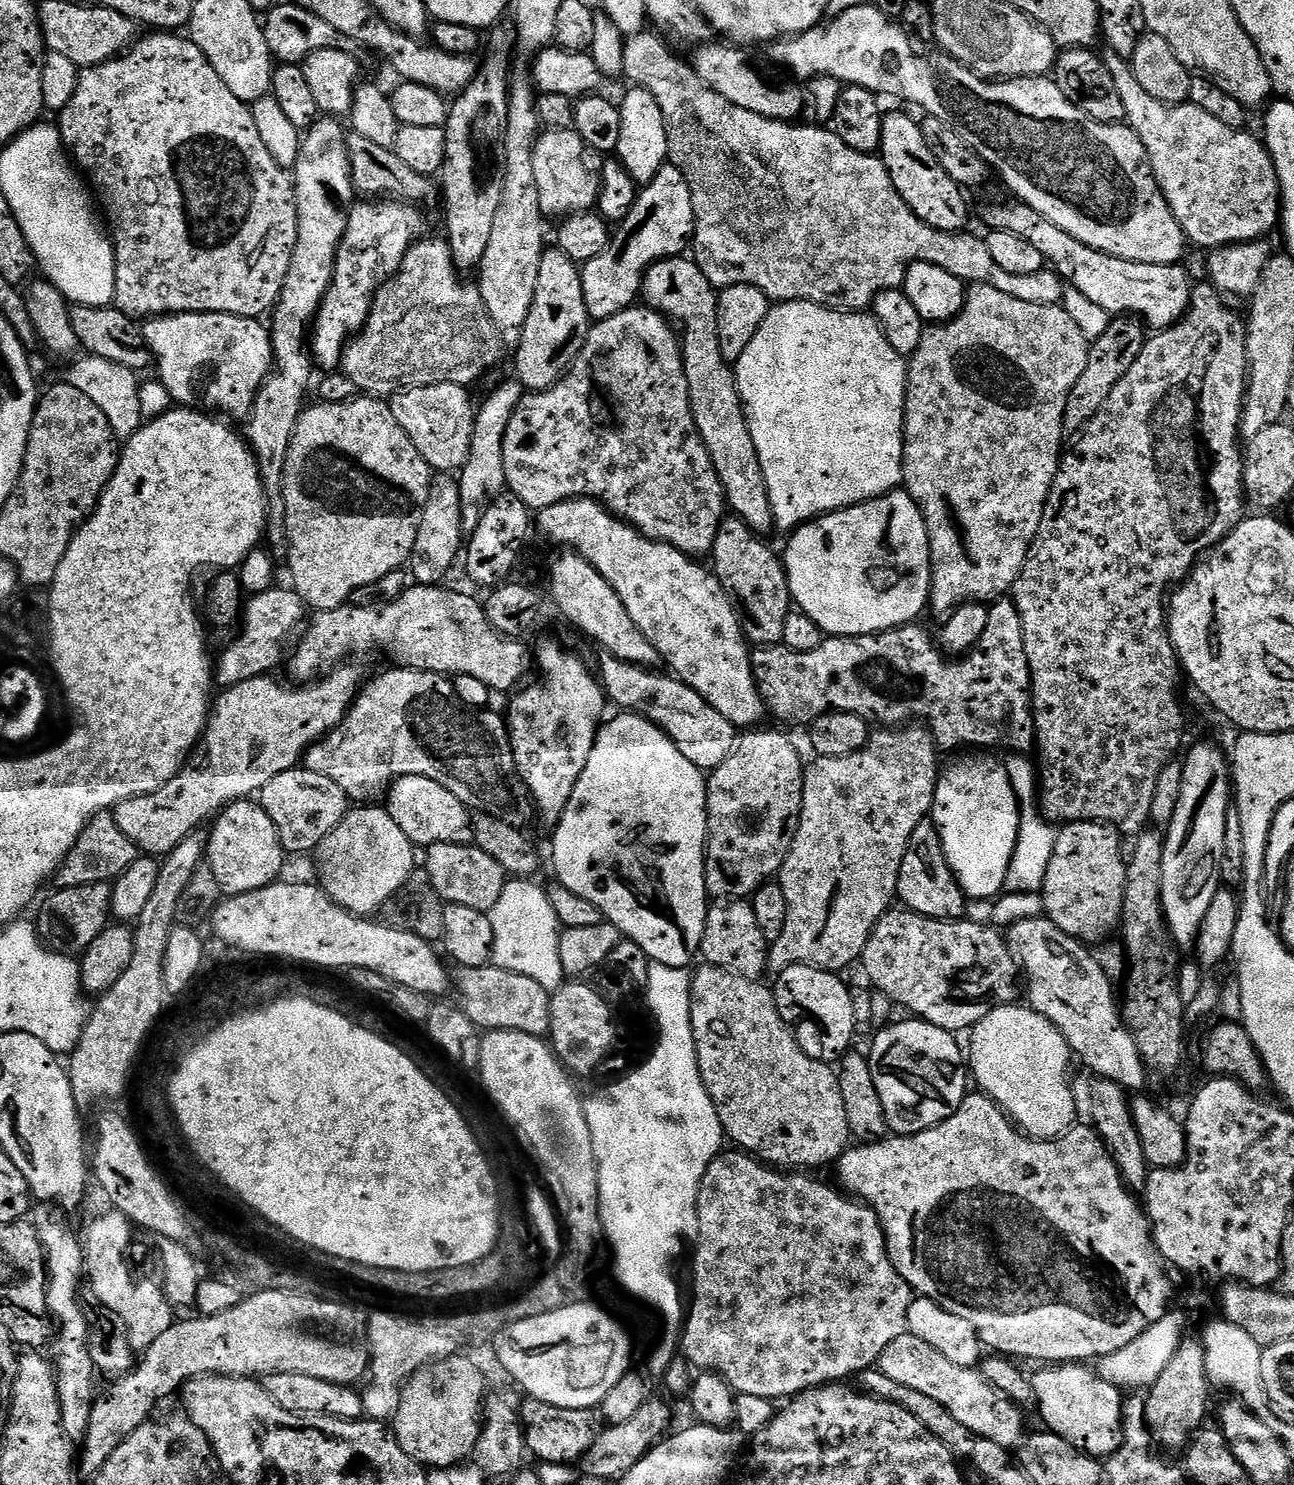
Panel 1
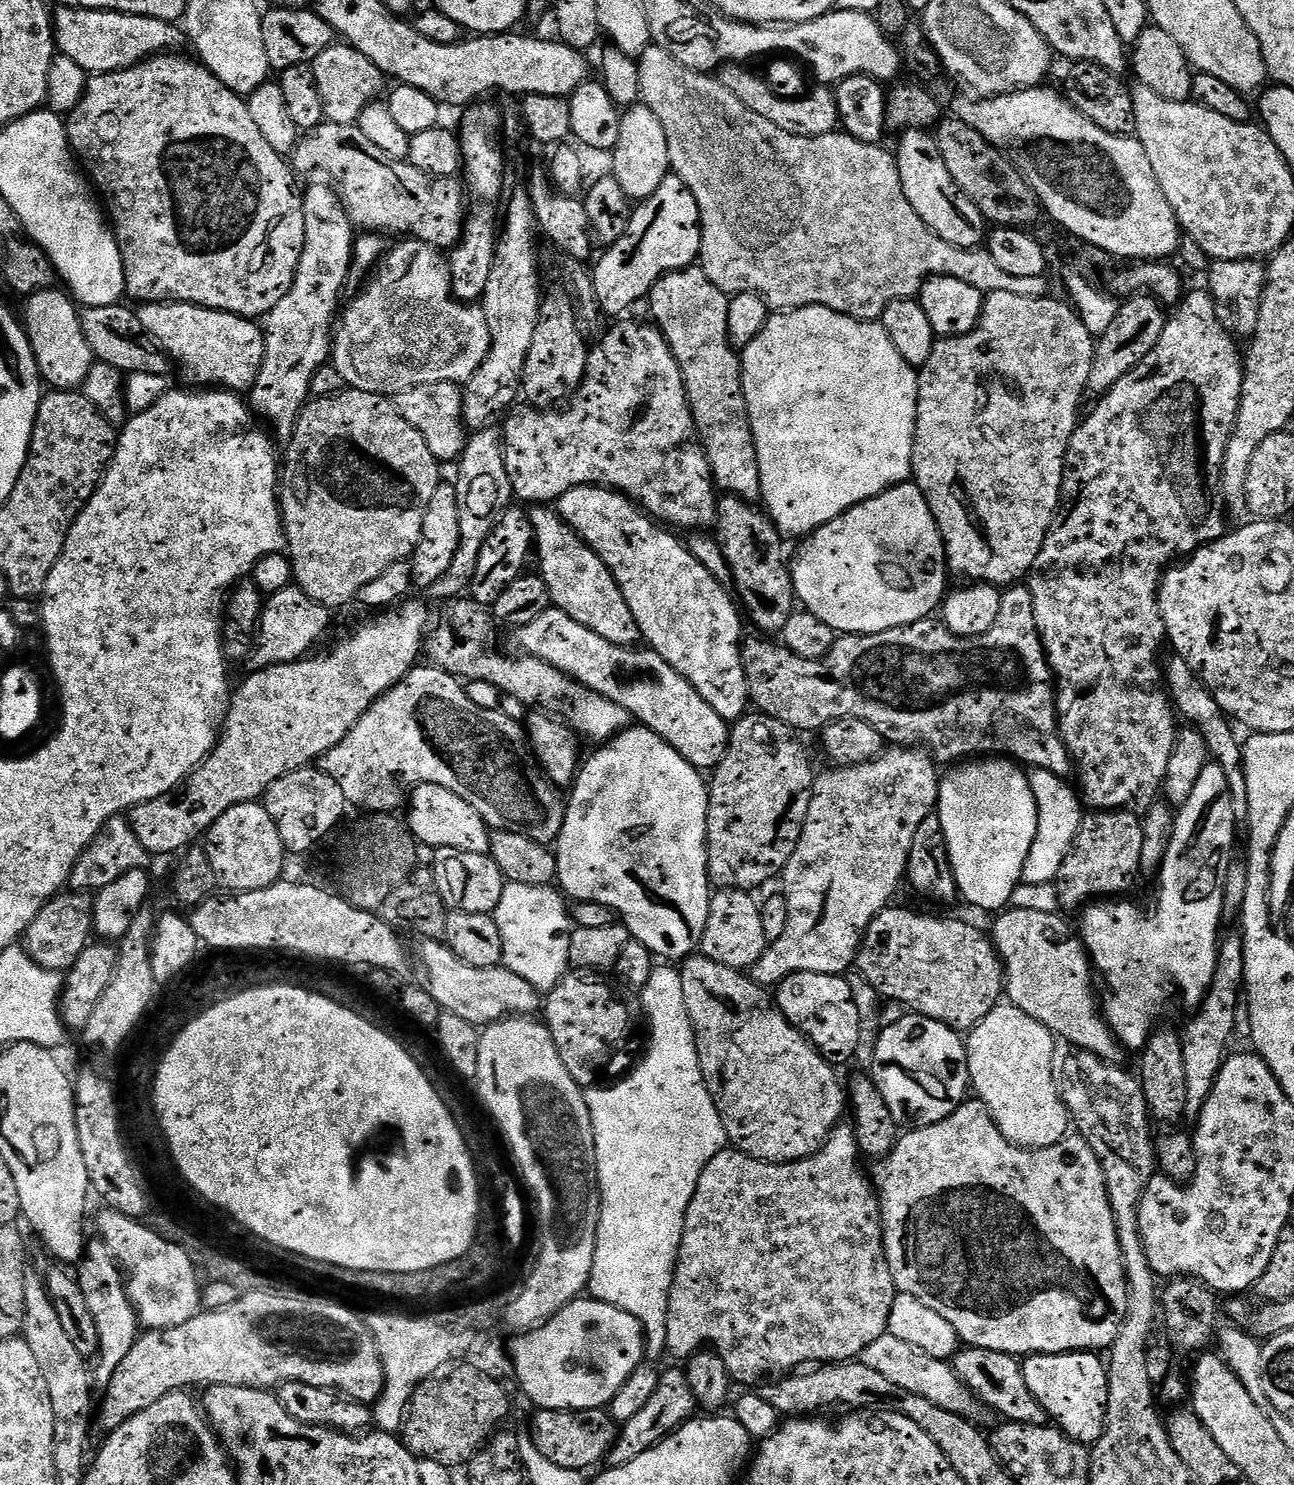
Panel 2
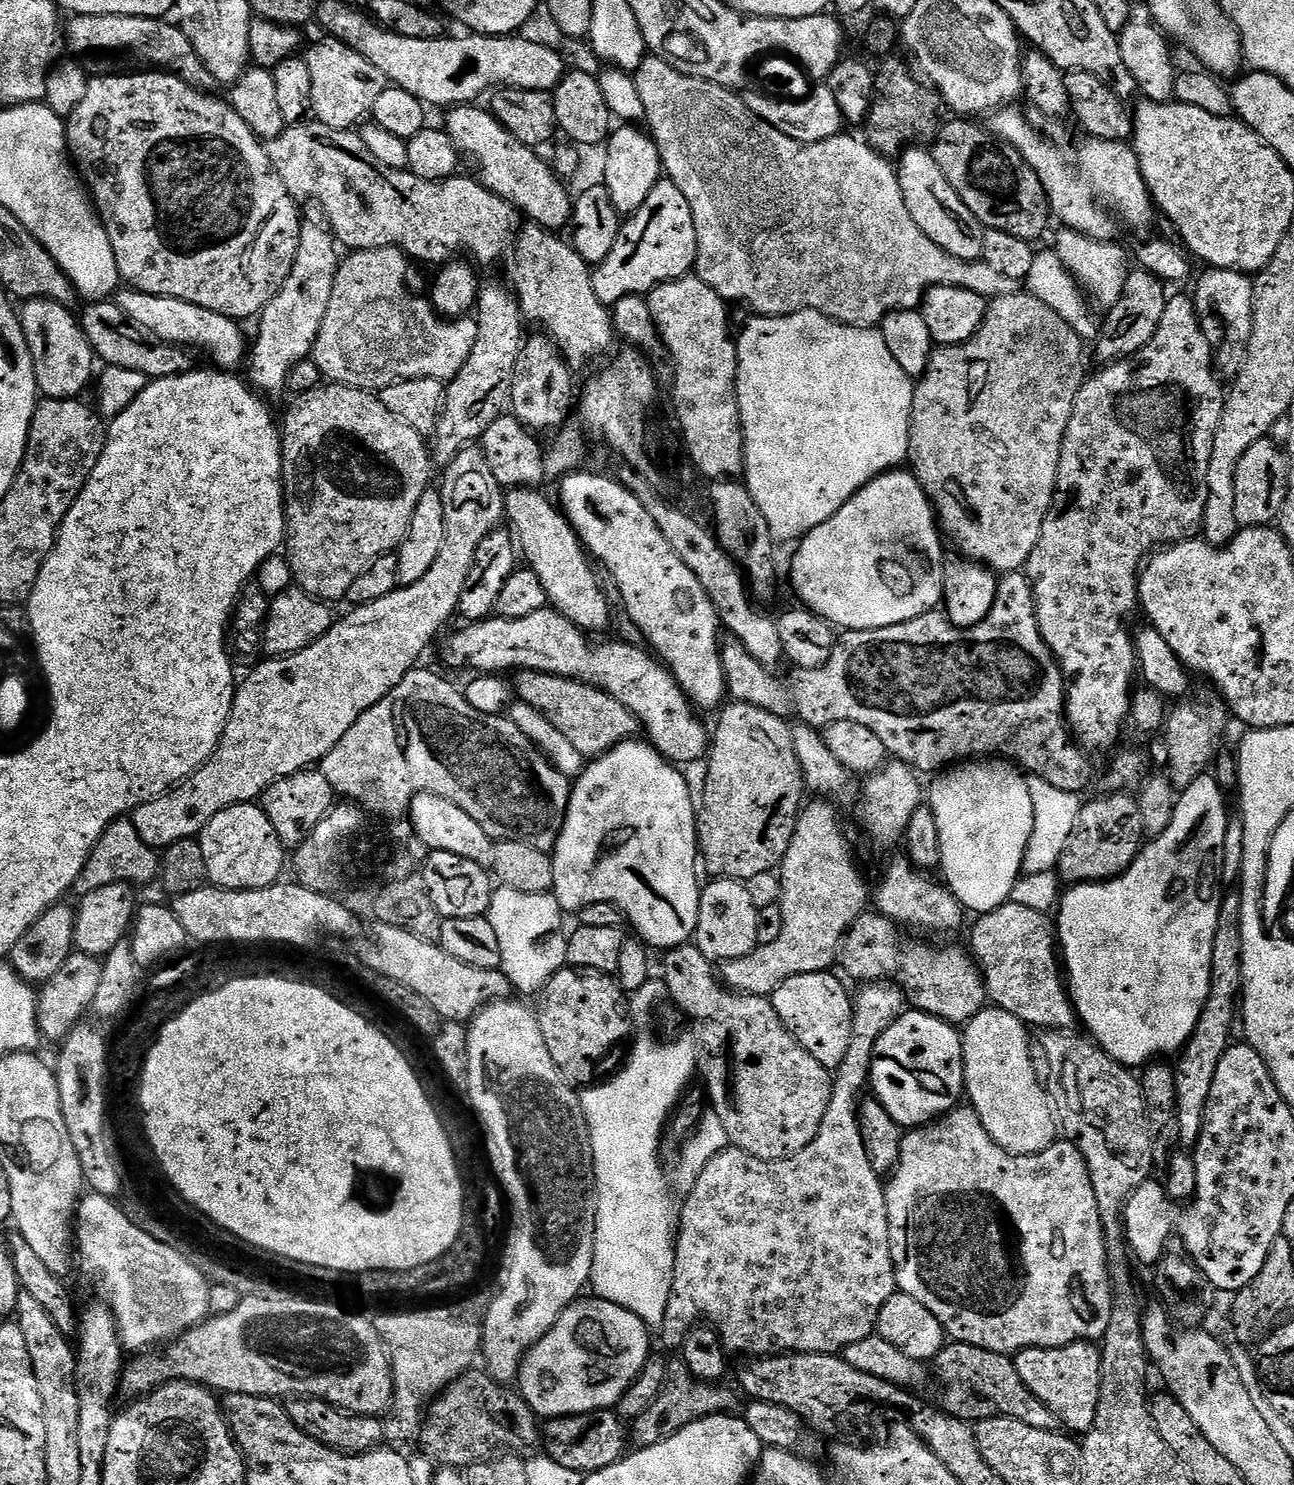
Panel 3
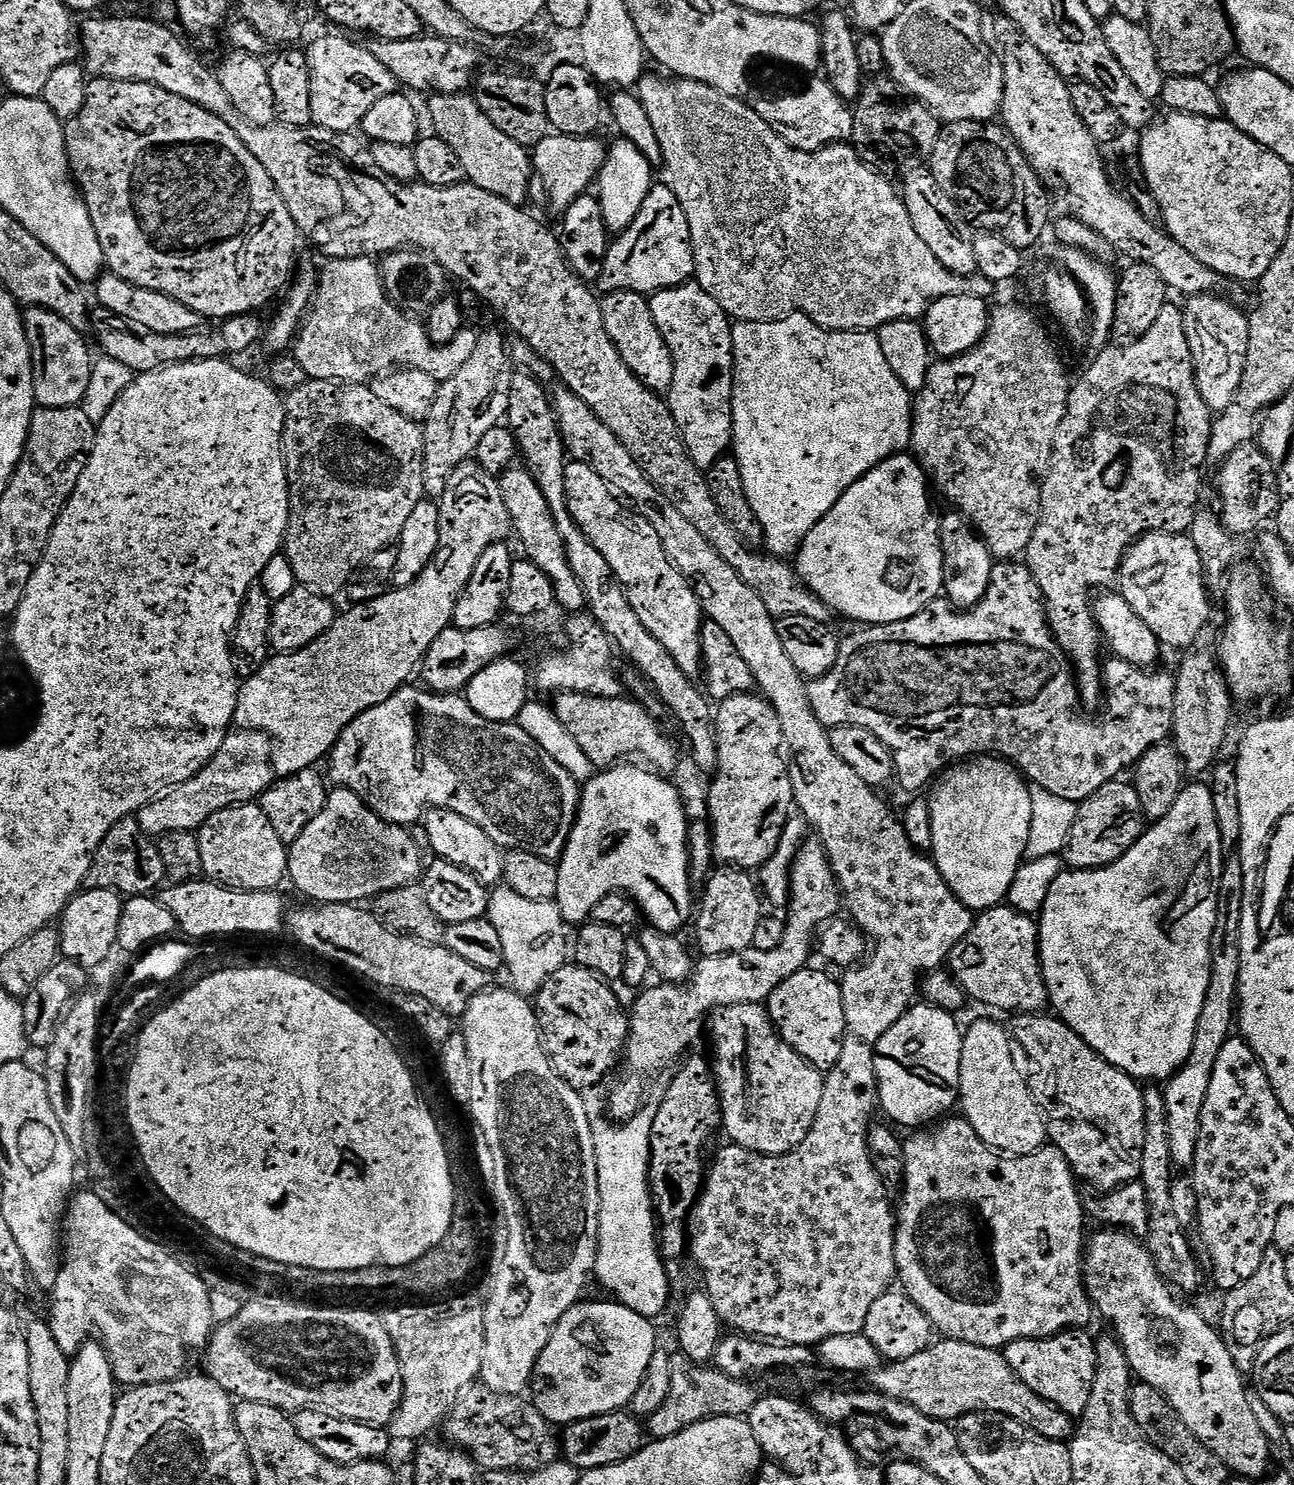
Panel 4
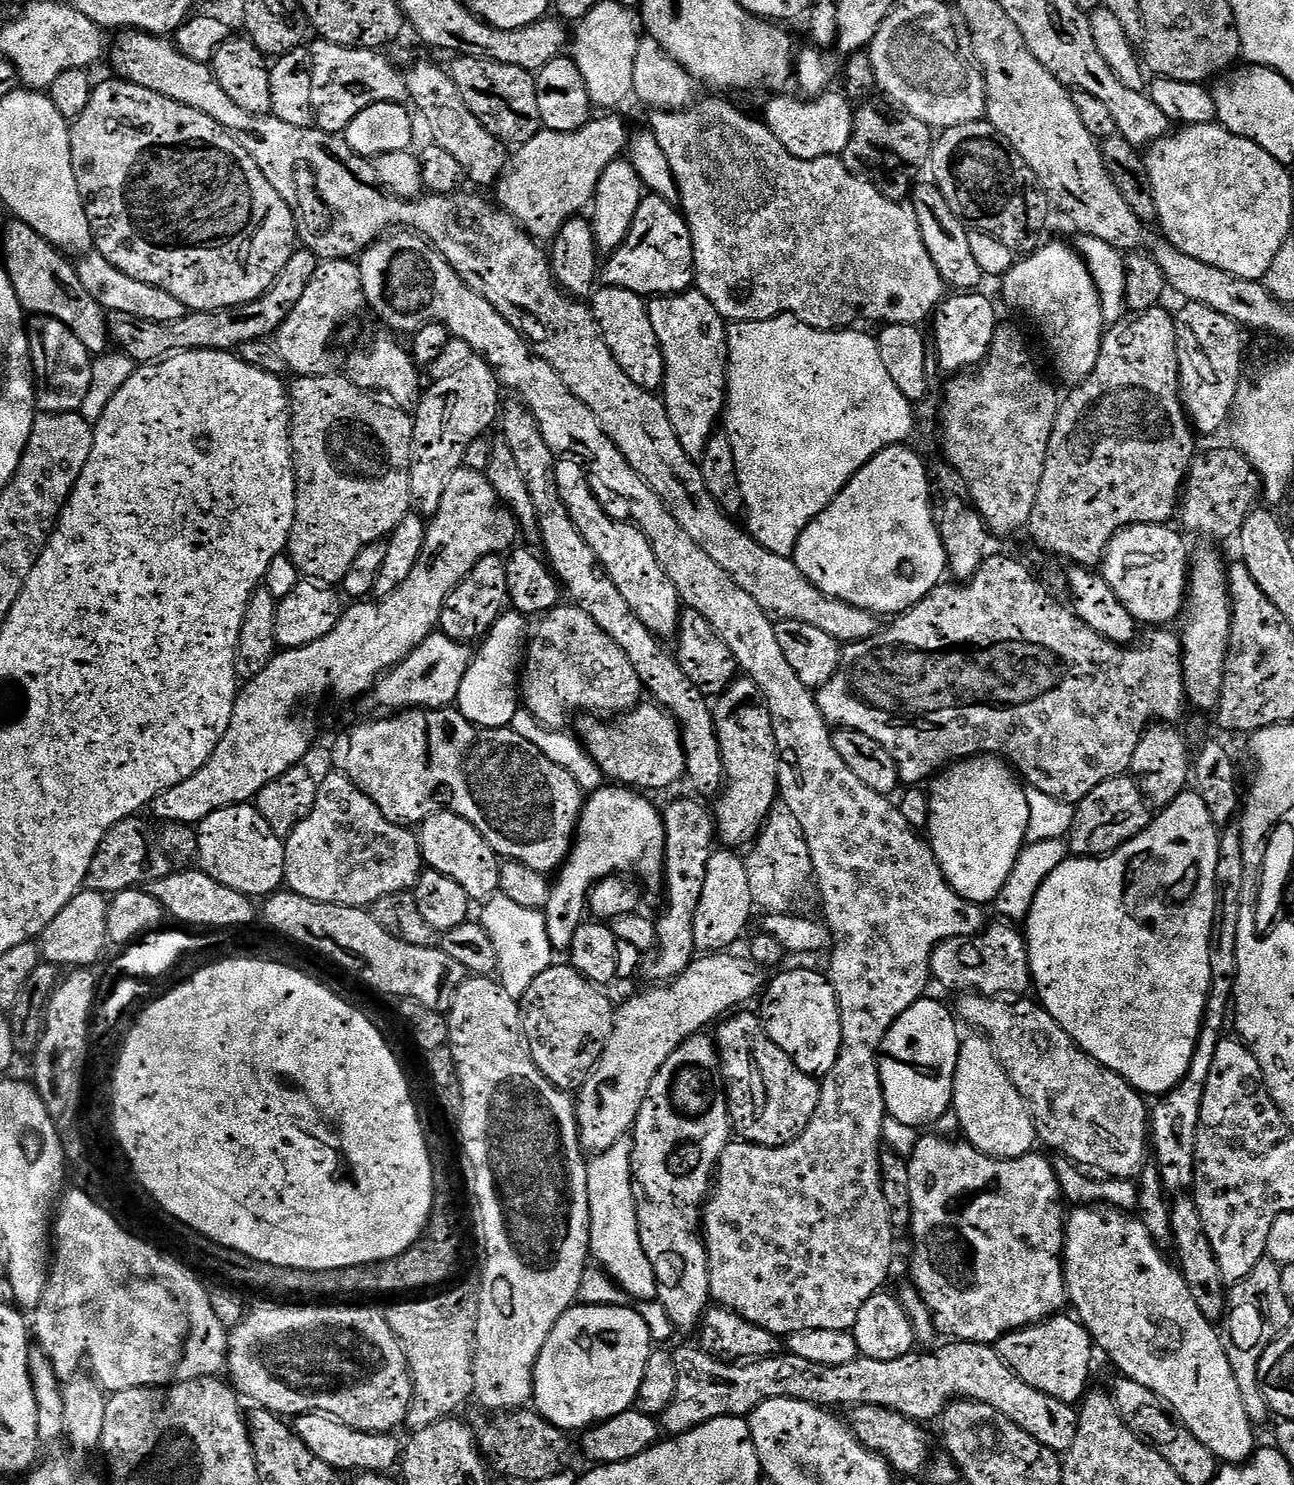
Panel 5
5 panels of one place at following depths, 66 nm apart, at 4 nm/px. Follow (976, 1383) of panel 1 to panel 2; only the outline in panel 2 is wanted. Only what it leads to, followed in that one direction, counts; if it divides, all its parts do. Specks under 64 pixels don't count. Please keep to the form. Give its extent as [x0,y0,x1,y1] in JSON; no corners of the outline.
[858,1335,978,1417]

